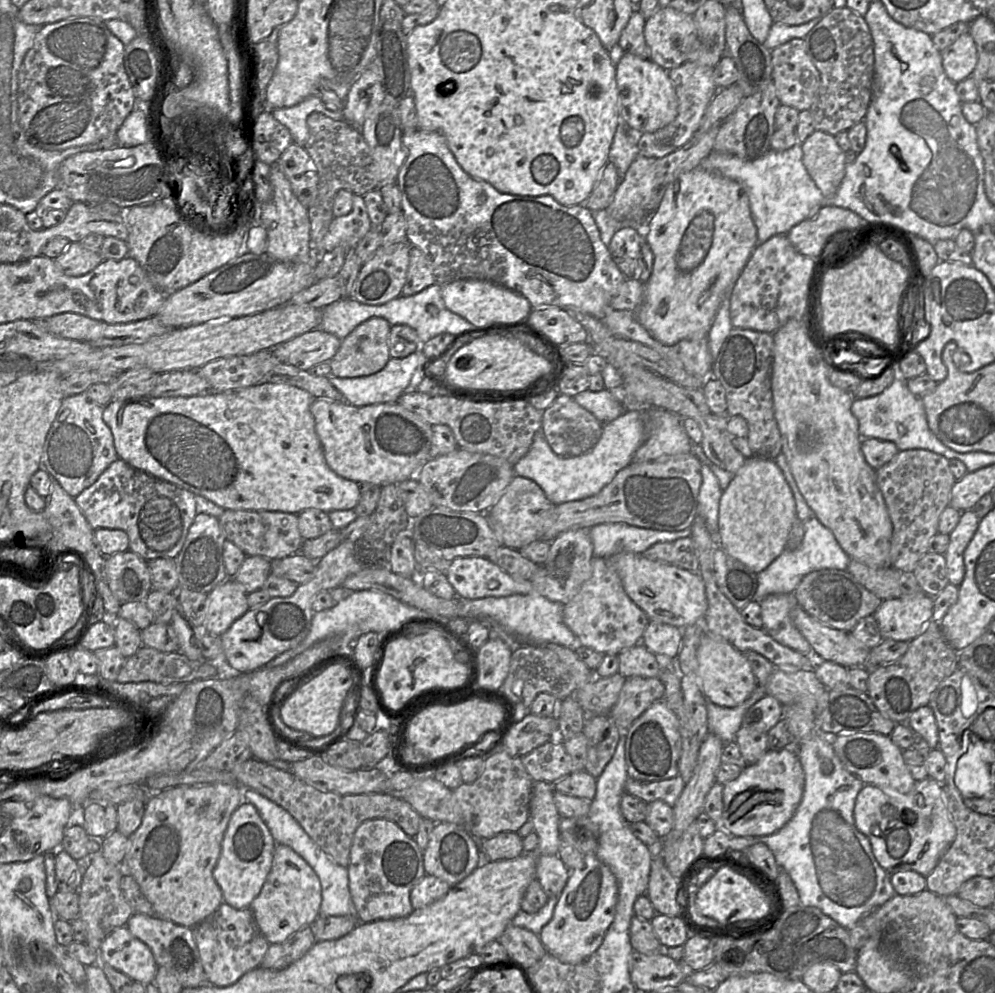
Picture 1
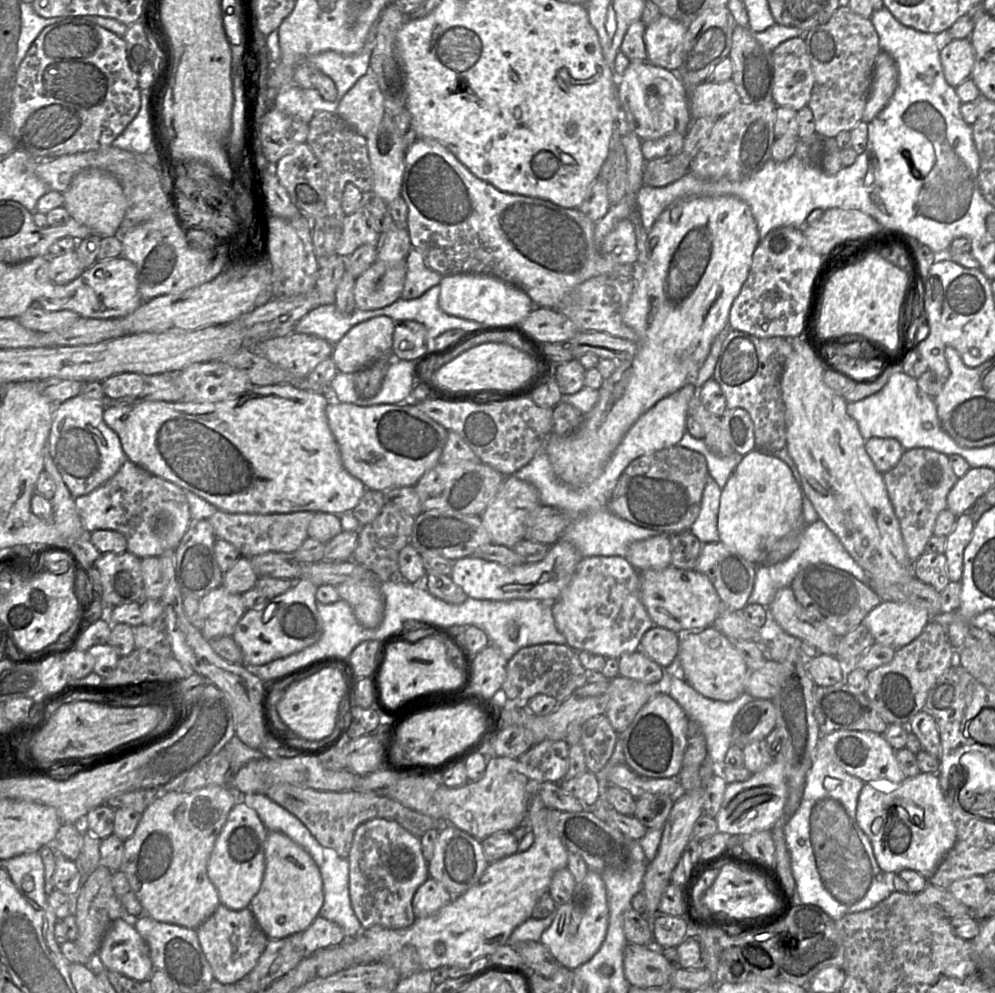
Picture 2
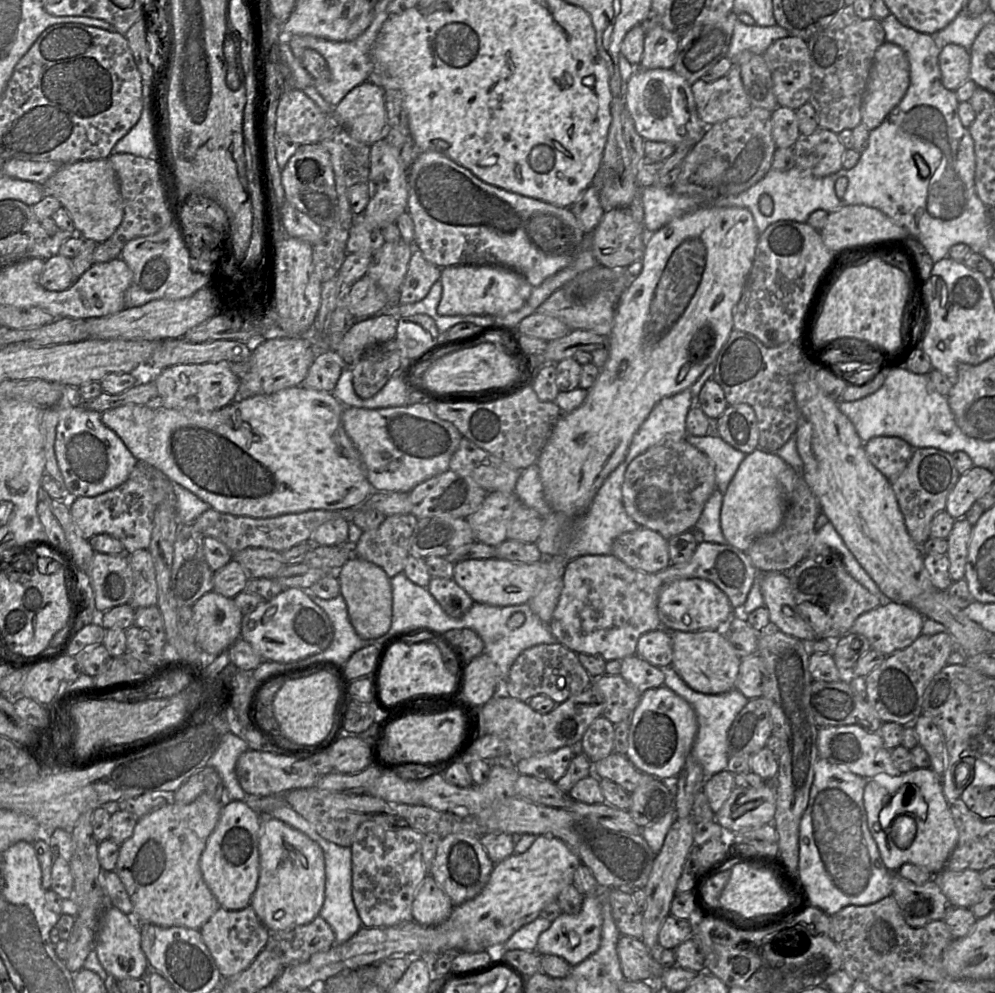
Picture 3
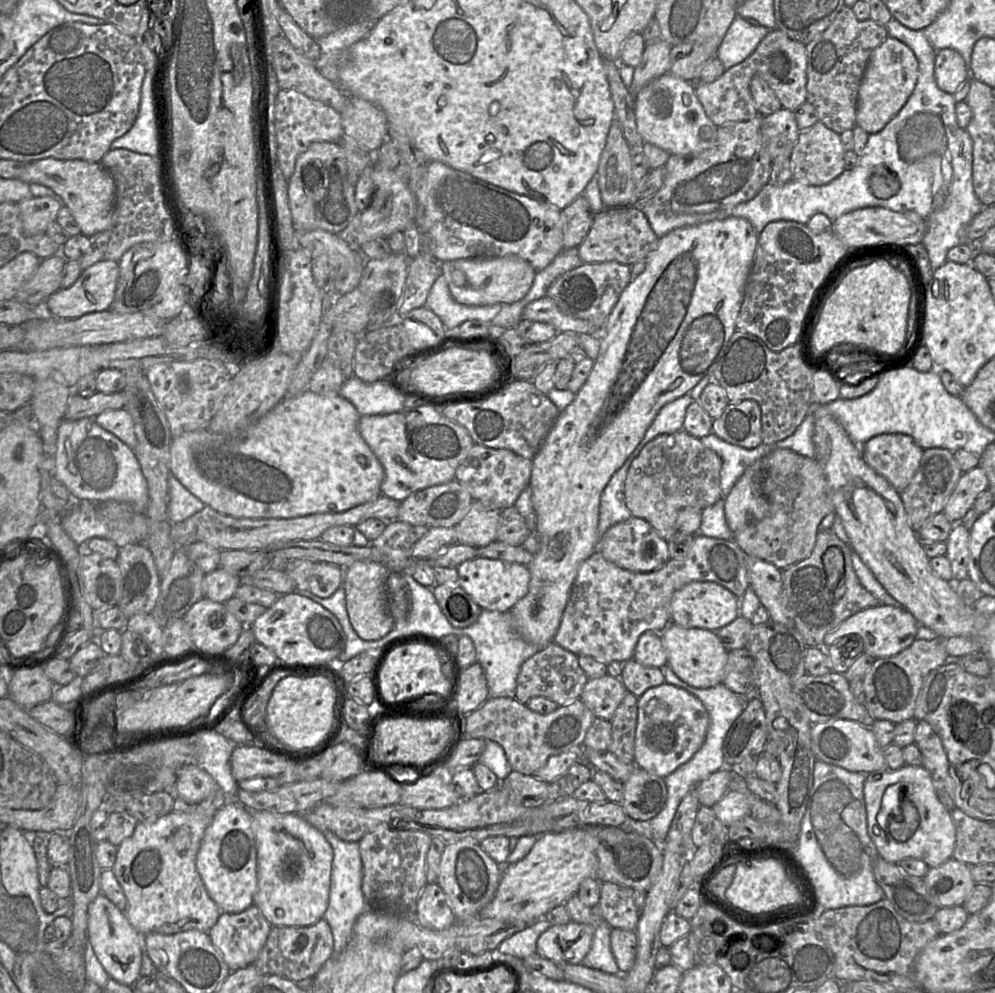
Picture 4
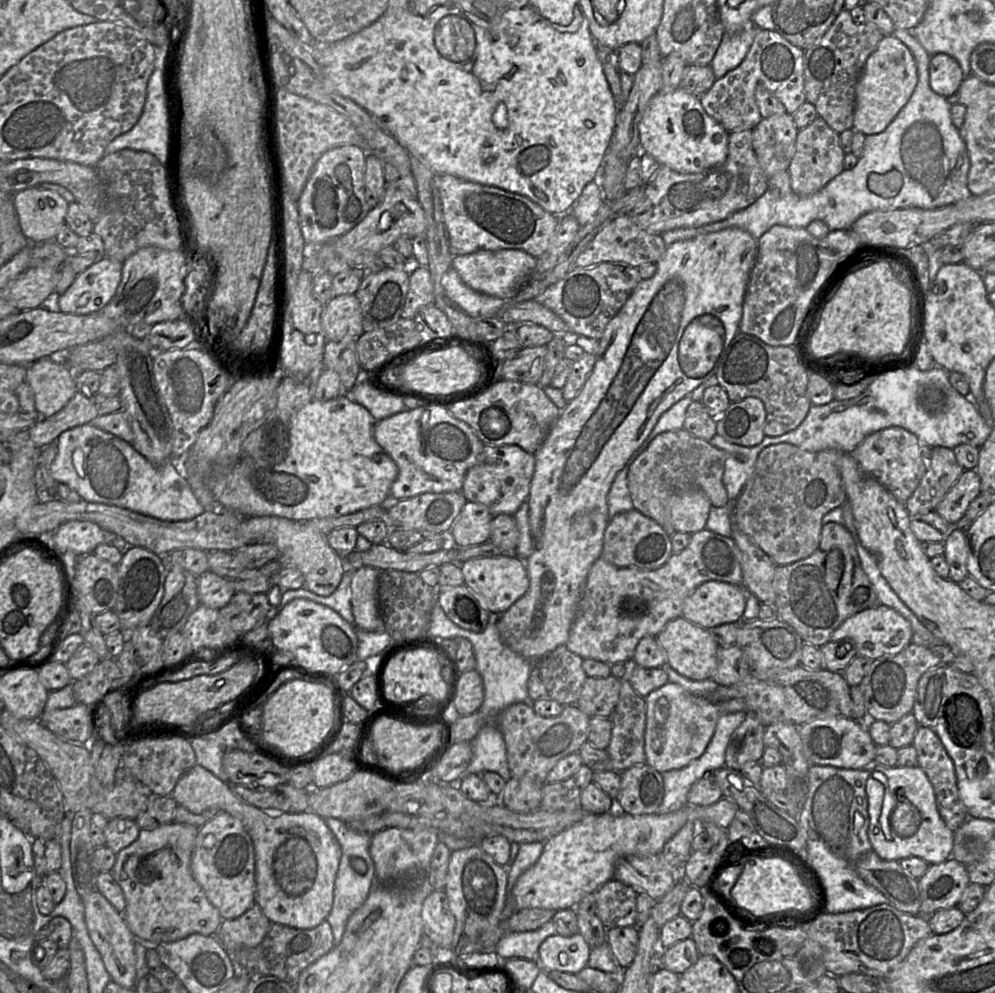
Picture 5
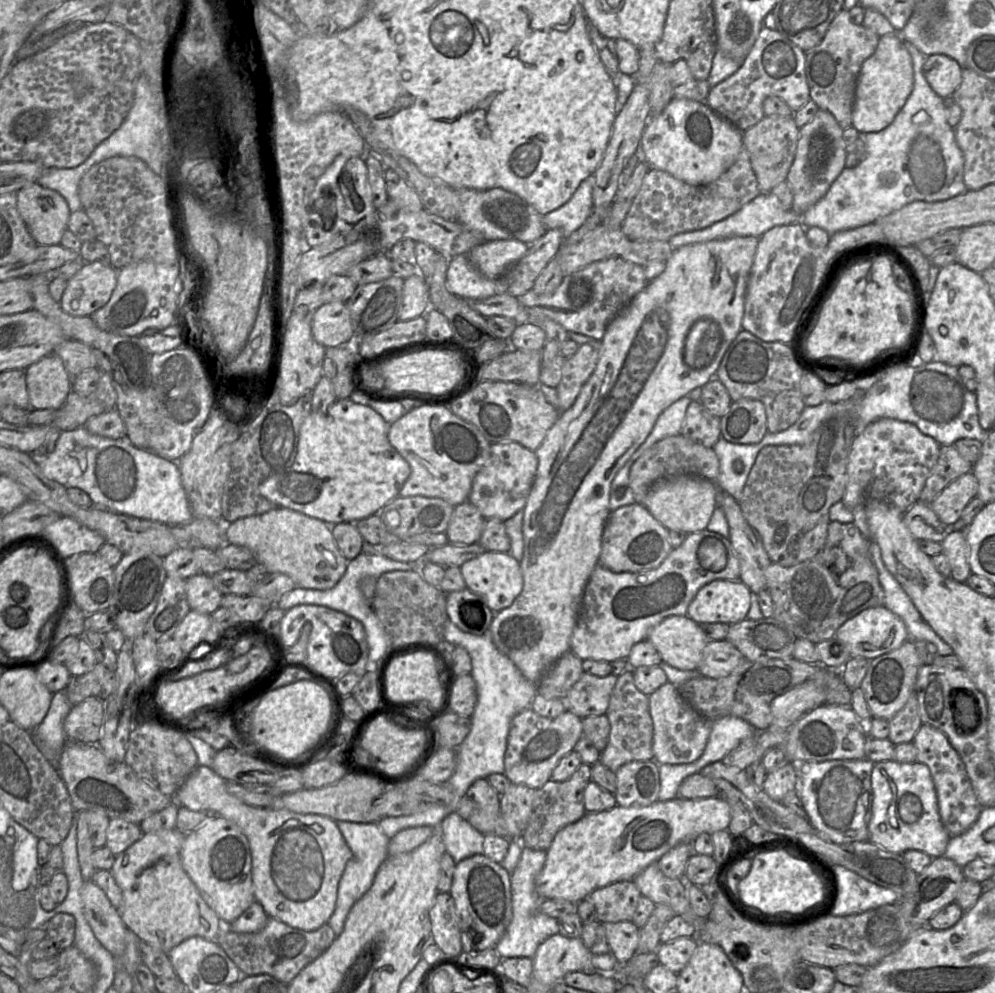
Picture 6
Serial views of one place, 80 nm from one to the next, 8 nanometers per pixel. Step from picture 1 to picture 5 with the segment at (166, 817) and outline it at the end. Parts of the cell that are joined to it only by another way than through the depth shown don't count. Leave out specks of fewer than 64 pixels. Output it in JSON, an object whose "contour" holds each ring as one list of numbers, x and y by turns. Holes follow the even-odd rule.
{"contour":[[175,822,153,830,140,829,138,838,117,853,116,862,110,872,124,894,126,908,123,917,135,938,147,945,177,941,195,933,215,936,223,921,190,869,199,829,190,824]]}

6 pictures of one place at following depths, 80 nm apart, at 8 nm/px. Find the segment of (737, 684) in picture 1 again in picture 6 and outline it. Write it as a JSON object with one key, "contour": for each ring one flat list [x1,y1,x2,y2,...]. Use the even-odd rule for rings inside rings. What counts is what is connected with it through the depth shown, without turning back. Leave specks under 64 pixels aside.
{"contour":[[672,615,653,627,647,639,666,664,679,670,696,670,710,641,701,625,687,615]]}

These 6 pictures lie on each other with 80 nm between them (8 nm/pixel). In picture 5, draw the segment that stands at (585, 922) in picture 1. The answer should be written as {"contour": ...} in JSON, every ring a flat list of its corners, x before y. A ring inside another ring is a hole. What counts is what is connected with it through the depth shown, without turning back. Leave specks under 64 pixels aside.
{"contour":[[579,932,568,937,556,934,547,937,539,946,538,963,541,970,577,974,588,966,590,950]]}

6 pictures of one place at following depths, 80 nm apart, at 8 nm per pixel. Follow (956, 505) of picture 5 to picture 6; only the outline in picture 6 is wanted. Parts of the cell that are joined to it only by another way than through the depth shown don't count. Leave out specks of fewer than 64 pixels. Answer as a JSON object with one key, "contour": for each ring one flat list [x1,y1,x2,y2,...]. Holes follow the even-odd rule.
{"contour":[[970,471,947,485,929,506,944,524,952,525,961,518,963,509,977,492,978,481]]}

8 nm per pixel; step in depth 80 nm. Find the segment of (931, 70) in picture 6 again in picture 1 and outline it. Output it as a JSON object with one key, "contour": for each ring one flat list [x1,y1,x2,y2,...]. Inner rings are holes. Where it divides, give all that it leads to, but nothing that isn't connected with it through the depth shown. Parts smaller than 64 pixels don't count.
{"contour":[[970,32,943,49,941,58,947,77,955,84,971,77,977,64,977,49]]}

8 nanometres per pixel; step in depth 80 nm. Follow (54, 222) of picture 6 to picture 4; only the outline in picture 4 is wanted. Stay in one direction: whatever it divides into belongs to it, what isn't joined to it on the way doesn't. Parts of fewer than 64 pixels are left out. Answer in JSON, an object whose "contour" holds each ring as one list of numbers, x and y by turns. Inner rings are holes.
{"contour":[[32,197,19,202,25,230,32,235,46,233,49,223,56,221,62,207,60,199,54,197]]}

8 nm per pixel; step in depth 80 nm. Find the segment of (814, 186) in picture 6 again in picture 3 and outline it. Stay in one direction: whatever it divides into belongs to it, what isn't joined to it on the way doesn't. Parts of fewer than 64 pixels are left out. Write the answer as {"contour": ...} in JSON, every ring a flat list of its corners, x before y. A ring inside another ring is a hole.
{"contour":[[818,127,811,135,801,135,793,146,796,167,818,178,837,173,847,150,838,134]]}

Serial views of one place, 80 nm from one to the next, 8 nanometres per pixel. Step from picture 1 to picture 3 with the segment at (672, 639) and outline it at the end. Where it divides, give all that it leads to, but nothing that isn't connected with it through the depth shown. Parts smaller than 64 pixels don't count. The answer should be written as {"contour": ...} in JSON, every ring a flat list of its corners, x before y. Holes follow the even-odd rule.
{"contour":[[660,627,644,633,638,639,636,655,656,667,672,666,671,632]]}

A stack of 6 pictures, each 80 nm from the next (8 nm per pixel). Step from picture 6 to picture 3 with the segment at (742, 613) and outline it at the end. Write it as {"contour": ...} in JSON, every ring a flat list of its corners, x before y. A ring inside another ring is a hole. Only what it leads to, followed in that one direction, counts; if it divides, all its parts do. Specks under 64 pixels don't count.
{"contour":[[701,578,674,581,658,595,658,616,661,626,669,632,721,630,729,622,732,611,727,595,711,581]]}

